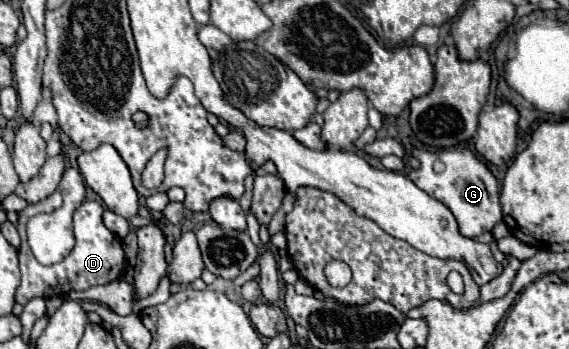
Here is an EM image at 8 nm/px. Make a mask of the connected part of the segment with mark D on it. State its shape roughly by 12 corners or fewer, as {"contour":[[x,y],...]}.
{"contour":[[55,190],[19,216],[17,302],[109,284],[125,266],[121,240],[85,200],[73,214],[75,246],[43,266],[27,220],[63,204]]}

